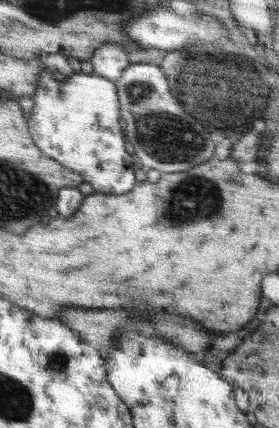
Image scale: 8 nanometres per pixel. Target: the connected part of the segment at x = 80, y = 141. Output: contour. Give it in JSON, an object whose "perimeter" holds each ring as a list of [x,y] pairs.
{"perimeter":[[[48,70],[42,73],[37,85],[34,99],[34,110],[30,116],[30,132],[34,132],[34,140],[38,140],[38,148],[46,152],[46,156],[54,156],[60,164],[74,172],[82,172],[85,181],[91,184],[96,193],[121,195],[133,190],[136,185],[134,170],[130,162],[130,154],[124,148],[124,134],[118,128],[118,110],[121,110],[120,93],[116,82],[96,73],[74,73],[66,82],[59,84],[52,78]]]}

